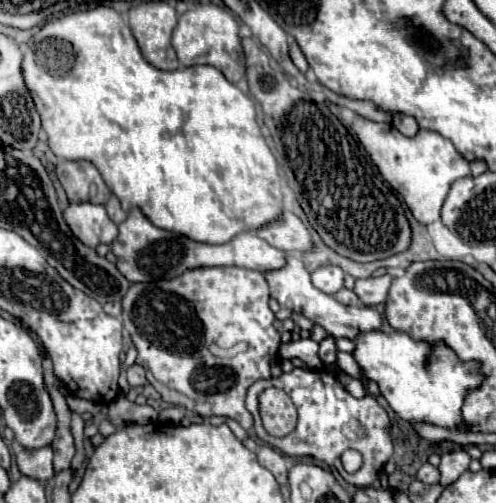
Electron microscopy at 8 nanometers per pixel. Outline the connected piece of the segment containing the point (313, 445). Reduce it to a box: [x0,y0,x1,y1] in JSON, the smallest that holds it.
[247,367,393,487]

